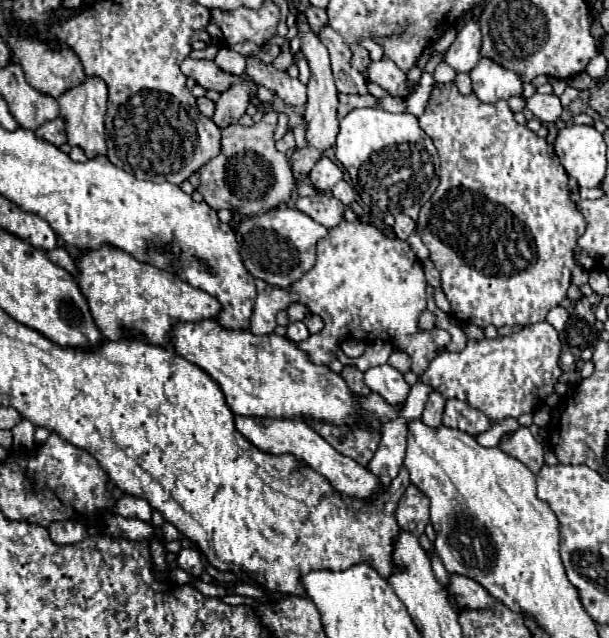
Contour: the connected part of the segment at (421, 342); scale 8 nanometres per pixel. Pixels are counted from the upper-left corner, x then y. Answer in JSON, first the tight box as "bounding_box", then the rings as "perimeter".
{"bounding_box":[249,219,451,375],"perimeter":[[[343,219],[337,227],[329,229],[325,239],[317,243],[317,265],[313,265],[301,281],[295,281],[289,289],[267,285],[265,291],[257,293],[249,331],[253,335],[273,333],[277,313],[285,311],[293,303],[301,303],[325,323],[325,329],[295,343],[297,349],[305,351],[309,361],[315,365],[329,365],[335,361],[339,343],[345,339],[363,343],[389,341],[397,351],[411,355],[411,371],[421,375],[431,359],[451,341],[451,335],[439,327],[429,331],[419,329],[419,315],[427,307],[425,289],[427,281],[421,261],[407,241],[397,237],[389,239],[377,227],[361,223],[359,219]]]}

